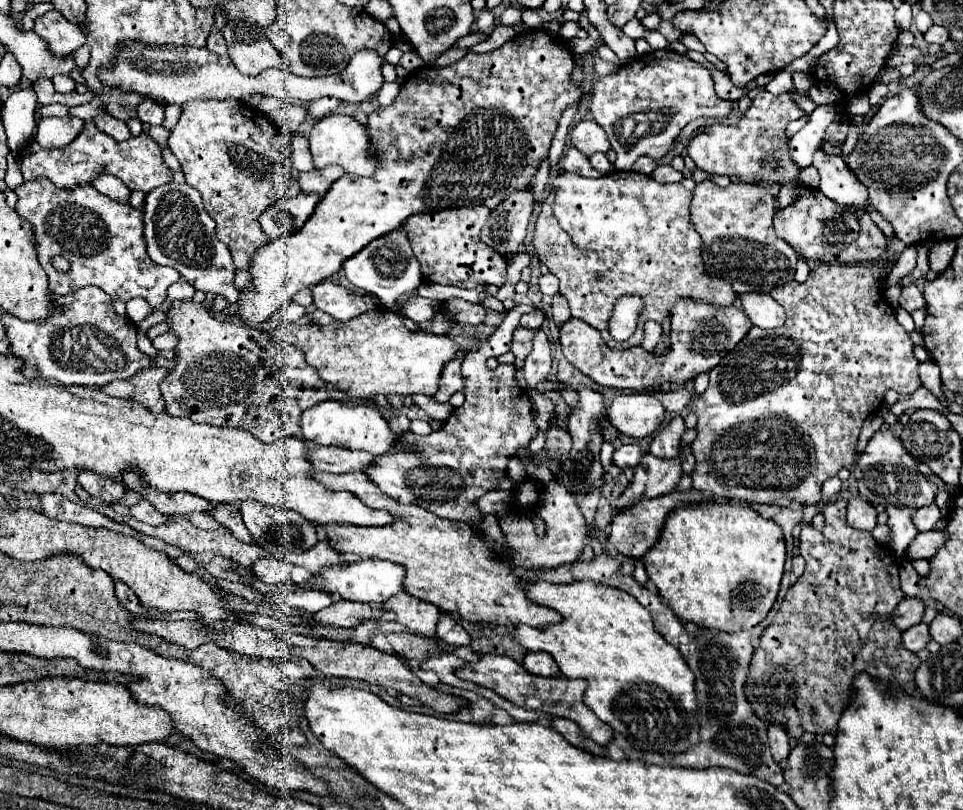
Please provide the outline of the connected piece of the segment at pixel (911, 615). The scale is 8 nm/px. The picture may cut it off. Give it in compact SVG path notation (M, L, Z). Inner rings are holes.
M905 597L903 601L899 601L897 609L893 611L893 623L901 629L907 631L909 627L921 623L925 613L925 603L917 597Z

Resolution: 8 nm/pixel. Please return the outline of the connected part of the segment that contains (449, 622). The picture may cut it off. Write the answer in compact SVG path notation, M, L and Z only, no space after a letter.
M441 613L441 617L439 617L435 635L437 635L437 639L441 639L443 643L453 645L453 647L469 645L469 641L471 641L467 631L457 621L453 621L449 615L445 615L445 613Z

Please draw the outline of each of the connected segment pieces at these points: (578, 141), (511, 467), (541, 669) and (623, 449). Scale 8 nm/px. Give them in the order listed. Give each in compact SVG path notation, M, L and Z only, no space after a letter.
M581 121L571 131L571 145L577 147L581 153L591 157L593 153L609 151L609 139L605 129L595 121Z
M515 457L513 461L509 461L509 465L507 465L507 473L515 479L515 481L521 481L521 479L525 479L527 477L527 471L525 471L525 465Z
M529 651L523 659L523 667L533 675L559 677L559 669L557 669L555 659L545 651Z
M629 443L629 445L621 445L619 449L615 449L613 453L613 463L619 465L621 469L625 467L635 467L639 463L643 455L643 449L637 443Z

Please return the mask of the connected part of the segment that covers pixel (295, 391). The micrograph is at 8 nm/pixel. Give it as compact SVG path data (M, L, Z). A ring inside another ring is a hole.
M189 301L173 307L167 315L167 323L173 333L179 335L177 365L161 383L161 395L167 403L165 411L175 417L189 417L195 423L209 423L217 427L241 427L253 433L257 439L273 443L283 437L301 437L299 417L315 403L329 399L329 387L317 377L313 367L307 365L303 353L293 345L281 345L273 337L245 323L217 321L209 317L207 309Z

